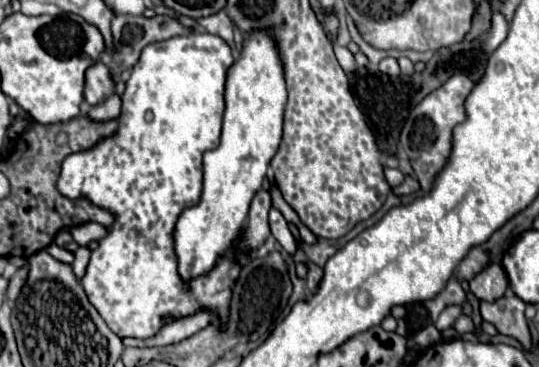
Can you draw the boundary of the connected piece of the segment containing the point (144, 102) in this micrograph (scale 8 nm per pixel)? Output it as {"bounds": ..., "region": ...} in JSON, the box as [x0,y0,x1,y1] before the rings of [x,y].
{"bounds":[58,33,240,339],"region":[[[190,33],[186,37],[170,37],[166,41],[150,43],[144,47],[140,61],[134,65],[134,71],[126,81],[118,135],[100,141],[90,151],[72,153],[62,163],[58,191],[64,197],[86,197],[94,205],[116,215],[116,223],[110,225],[108,235],[100,239],[98,249],[92,251],[80,285],[106,325],[122,339],[154,337],[160,331],[166,315],[186,317],[200,307],[210,307],[214,315],[220,317],[222,325],[228,319],[228,299],[232,293],[232,283],[240,271],[240,265],[234,261],[234,249],[220,257],[220,263],[206,277],[192,279],[186,285],[176,271],[172,229],[180,211],[196,203],[200,197],[204,151],[216,149],[220,143],[226,71],[232,67],[232,63],[232,49],[212,33]]]}

